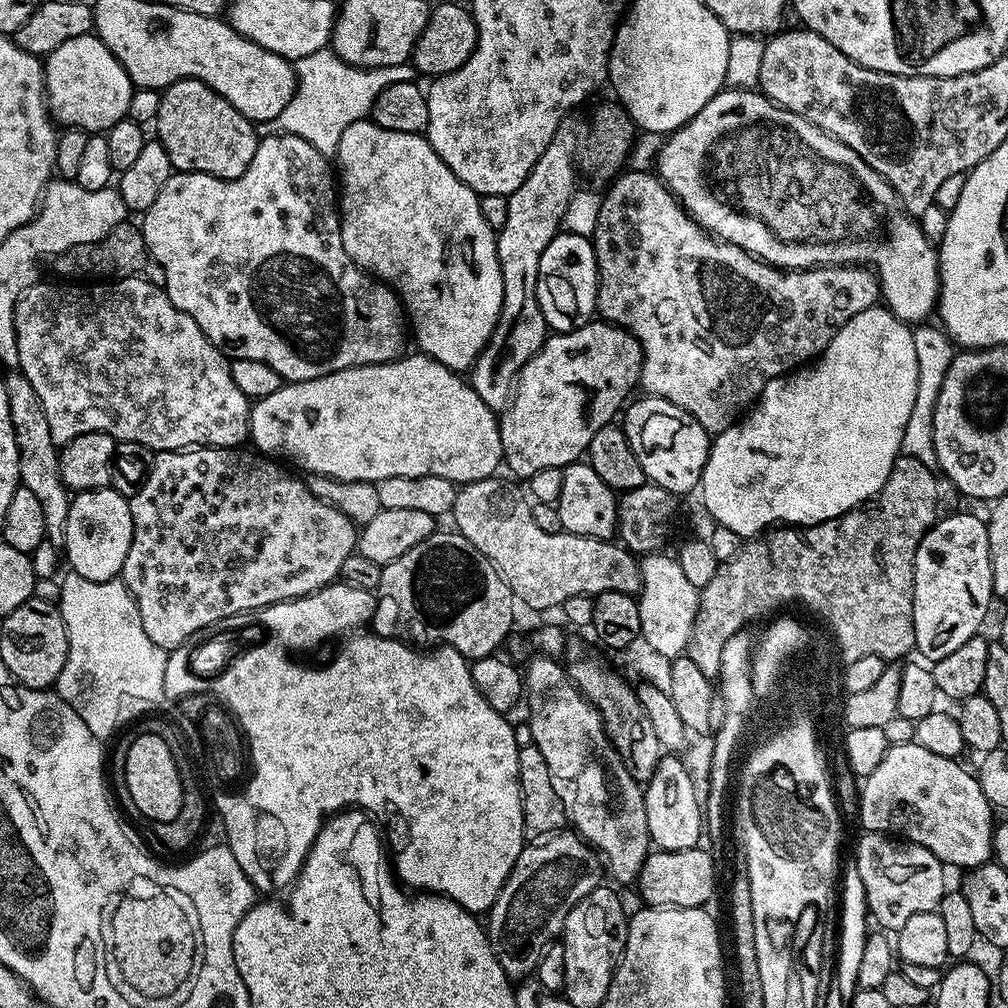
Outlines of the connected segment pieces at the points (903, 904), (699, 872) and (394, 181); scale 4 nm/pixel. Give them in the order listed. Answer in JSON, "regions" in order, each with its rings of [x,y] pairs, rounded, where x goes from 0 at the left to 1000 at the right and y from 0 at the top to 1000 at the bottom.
{"regions":[[[[857,825],[854,833],[849,837],[849,849],[847,856],[851,859],[854,867],[855,877],[858,879],[858,891],[861,896],[861,903],[866,914],[869,913],[874,922],[892,923],[899,919],[902,911],[907,911],[907,907],[916,905],[927,905],[933,900],[933,893],[937,890],[938,878],[937,878],[938,858],[923,843],[919,843],[910,837],[894,835],[881,827],[871,825]]],[[[691,839],[676,845],[644,844],[637,855],[633,878],[638,896],[644,901],[696,901],[710,885],[711,854],[701,840]]],[[[362,117],[351,121],[351,125],[343,125],[339,133],[339,141],[335,145],[332,158],[335,163],[335,205],[337,207],[337,227],[339,228],[339,244],[343,244],[343,252],[356,266],[381,279],[390,290],[394,291],[397,301],[403,311],[407,329],[413,332],[413,341],[420,352],[438,359],[446,368],[460,371],[467,366],[468,361],[474,355],[474,351],[484,342],[484,336],[492,325],[492,320],[498,308],[498,296],[500,285],[498,284],[498,268],[492,251],[492,231],[486,224],[482,224],[482,216],[478,216],[476,207],[476,194],[466,185],[462,185],[438,161],[438,157],[425,143],[420,134],[412,131],[396,131],[395,129],[383,129],[379,125],[370,123],[368,118]]]]}

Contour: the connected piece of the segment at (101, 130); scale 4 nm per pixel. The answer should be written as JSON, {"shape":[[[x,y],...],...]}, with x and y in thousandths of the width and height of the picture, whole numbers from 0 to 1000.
{"shape":[[[88,34],[69,38],[58,46],[58,50],[48,53],[44,64],[44,93],[48,96],[48,109],[53,120],[63,127],[82,127],[88,133],[103,133],[117,120],[127,114],[129,97],[133,84],[117,58],[101,43],[98,36]]]}

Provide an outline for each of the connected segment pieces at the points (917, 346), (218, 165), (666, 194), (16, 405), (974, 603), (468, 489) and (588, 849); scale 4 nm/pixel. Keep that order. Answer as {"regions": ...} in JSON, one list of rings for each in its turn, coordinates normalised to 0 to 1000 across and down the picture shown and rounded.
{"regions":[[[[913,319],[905,325],[907,335],[907,351],[911,351],[911,387],[907,395],[907,407],[903,407],[903,419],[899,419],[894,449],[898,452],[911,454],[911,458],[925,462],[929,460],[929,447],[927,446],[927,409],[931,399],[935,379],[938,376],[938,369],[942,367],[942,359],[946,352],[944,334],[937,328],[936,324],[925,319]]],[[[178,79],[159,91],[159,104],[153,120],[154,138],[169,153],[169,161],[176,171],[199,171],[215,175],[217,179],[234,179],[248,165],[256,142],[256,127],[244,118],[224,97],[198,79]]],[[[623,169],[612,174],[604,183],[607,184],[604,185],[603,191],[600,189],[597,194],[592,226],[585,235],[587,247],[591,249],[592,311],[602,320],[609,321],[613,325],[620,325],[635,340],[639,358],[635,368],[634,384],[639,385],[638,388],[642,392],[669,399],[669,403],[684,409],[703,431],[720,427],[724,422],[730,420],[732,415],[737,414],[754,396],[754,389],[760,383],[760,379],[764,379],[770,373],[779,373],[781,369],[809,358],[810,354],[819,347],[819,343],[825,338],[831,326],[839,323],[839,319],[843,319],[843,315],[847,315],[847,312],[855,312],[855,308],[870,305],[871,299],[874,297],[873,280],[869,277],[869,271],[860,264],[831,262],[820,266],[796,266],[793,268],[769,266],[767,262],[753,258],[732,244],[722,242],[719,238],[710,237],[705,230],[700,229],[692,219],[683,213],[681,207],[671,197],[671,193],[659,184],[654,175],[646,170]]],[[[18,367],[7,370],[2,379],[6,383],[6,391],[10,399],[10,415],[14,422],[18,454],[20,455],[20,478],[26,486],[31,486],[42,501],[42,510],[46,510],[48,527],[46,534],[50,539],[60,542],[63,539],[63,523],[67,513],[69,499],[68,485],[63,483],[60,469],[60,449],[54,435],[50,435],[50,422],[46,420],[46,411],[42,411],[42,399],[38,399],[38,391],[34,391],[34,383],[26,379],[26,375]]],[[[948,508],[945,512],[934,511],[925,524],[915,534],[911,542],[911,550],[907,554],[907,633],[909,634],[908,646],[914,647],[916,654],[921,657],[928,657],[938,653],[938,649],[943,649],[945,645],[950,645],[950,641],[962,637],[973,626],[976,614],[980,611],[980,602],[986,598],[984,589],[984,559],[982,558],[982,534],[980,533],[980,521],[975,515],[972,516],[964,508]]],[[[483,472],[481,476],[471,476],[459,481],[453,487],[452,497],[446,509],[452,515],[451,527],[473,544],[482,555],[494,565],[494,569],[508,586],[509,592],[516,595],[524,603],[555,604],[562,593],[570,591],[586,591],[597,587],[622,587],[631,589],[635,586],[635,561],[632,553],[622,544],[607,536],[594,536],[570,532],[564,528],[543,528],[530,518],[528,500],[519,487],[516,488],[508,480],[496,476],[492,472]]],[[[557,823],[516,844],[514,855],[482,906],[484,934],[505,972],[516,974],[531,965],[540,943],[557,932],[565,903],[596,880],[595,865],[597,869],[591,842],[567,823]]]]}

